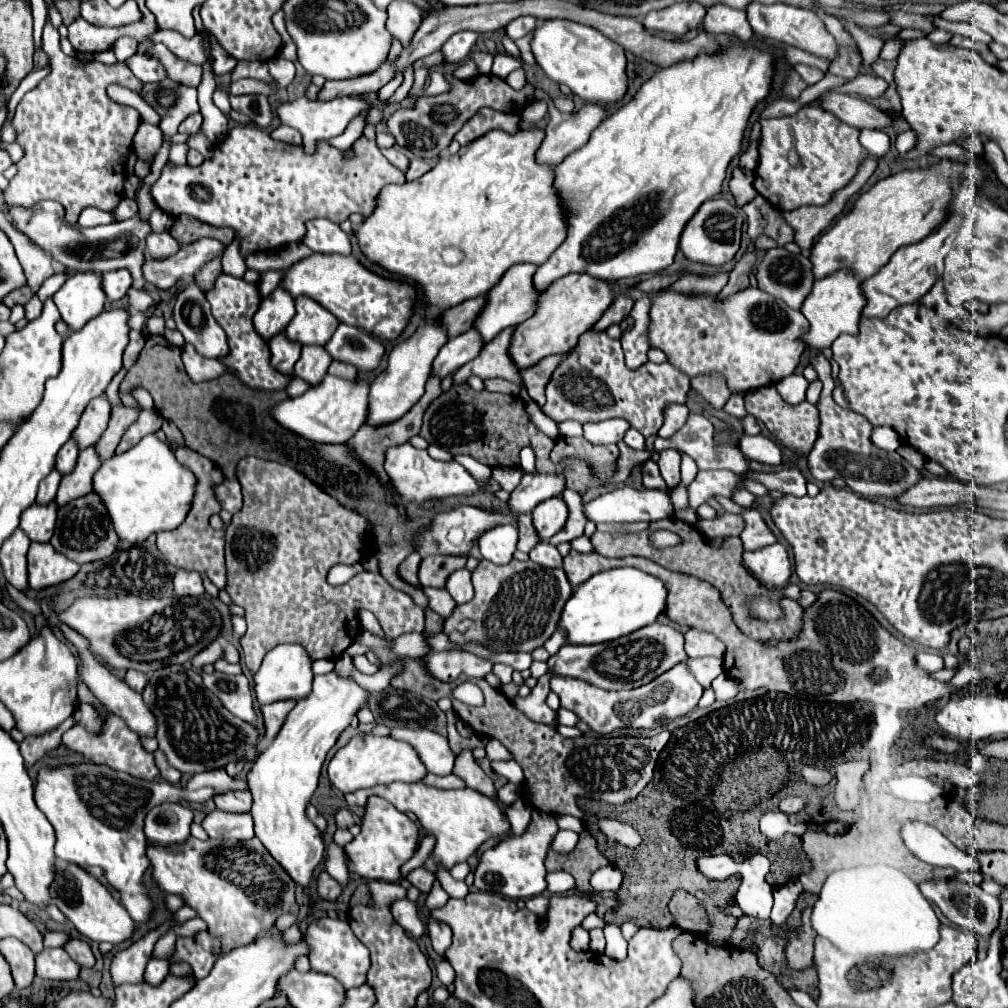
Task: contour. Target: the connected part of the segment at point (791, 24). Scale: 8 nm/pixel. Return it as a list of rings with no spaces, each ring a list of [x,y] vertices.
[[[749,4],[747,6],[747,16],[749,16],[749,24],[755,32],[755,36],[765,36],[765,38],[773,38],[777,42],[783,42],[783,44],[789,44],[789,46],[795,46],[795,48],[801,48],[817,58],[825,58],[829,62],[835,62],[837,60],[837,40],[827,32],[823,20],[809,12],[809,10],[803,10],[803,8],[795,8],[795,6],[787,6],[787,4],[771,4],[771,6],[765,6],[765,4]]]

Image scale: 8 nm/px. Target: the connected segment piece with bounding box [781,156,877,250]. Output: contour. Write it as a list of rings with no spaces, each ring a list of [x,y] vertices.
[[[869,156],[867,160],[863,160],[863,164],[859,166],[857,176],[853,176],[851,184],[847,184],[845,188],[841,188],[839,192],[835,192],[835,196],[825,204],[825,206],[803,206],[803,208],[795,208],[791,212],[781,212],[783,220],[792,226],[795,230],[795,243],[800,248],[811,248],[813,240],[831,226],[831,222],[843,212],[847,200],[861,190],[861,186],[867,182],[867,178],[873,174],[877,166],[877,158]]]

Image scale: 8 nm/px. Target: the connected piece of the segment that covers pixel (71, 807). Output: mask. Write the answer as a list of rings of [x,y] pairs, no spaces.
[[[79,762],[61,764],[57,768],[40,767],[33,788],[37,808],[55,828],[55,856],[79,866],[101,866],[109,884],[121,892],[123,904],[131,918],[137,922],[147,922],[153,904],[141,882],[145,870],[149,868],[143,834],[145,814],[163,802],[177,802],[177,792],[179,800],[207,802],[215,794],[227,790],[246,790],[248,785],[246,781],[231,778],[225,768],[215,768],[211,772],[195,774],[185,788],[177,790],[177,786],[169,782],[147,782],[123,772],[113,772],[113,768],[103,764]]]

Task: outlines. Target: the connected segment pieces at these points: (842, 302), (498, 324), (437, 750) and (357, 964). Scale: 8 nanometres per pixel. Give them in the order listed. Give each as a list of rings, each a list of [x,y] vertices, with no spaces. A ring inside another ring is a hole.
[[[835,272],[813,284],[811,294],[807,296],[807,300],[801,306],[801,314],[809,320],[809,330],[801,336],[805,350],[821,352],[821,350],[829,348],[839,334],[857,332],[861,308],[865,306],[859,286],[861,286],[861,282],[851,272]]]
[[[517,264],[503,274],[499,284],[495,288],[491,288],[491,292],[487,292],[485,306],[481,308],[479,318],[475,318],[475,324],[473,324],[473,328],[479,332],[479,336],[485,344],[491,342],[503,328],[517,326],[535,312],[535,300],[539,296],[535,292],[535,288],[531,288],[531,276],[533,276],[531,272],[535,272],[535,270],[537,270],[535,264]]]
[[[391,728],[389,736],[411,744],[431,774],[437,774],[437,776],[453,774],[455,754],[449,748],[449,742],[445,736],[439,736],[437,732],[431,732],[427,728],[417,728],[417,730]]]
[[[327,916],[317,918],[307,926],[303,936],[311,948],[311,952],[309,952],[311,970],[335,976],[343,984],[343,988],[355,988],[365,982],[365,974],[371,964],[369,950],[363,944],[359,944],[359,940],[351,932],[347,920],[337,920],[337,918],[327,918]]]

